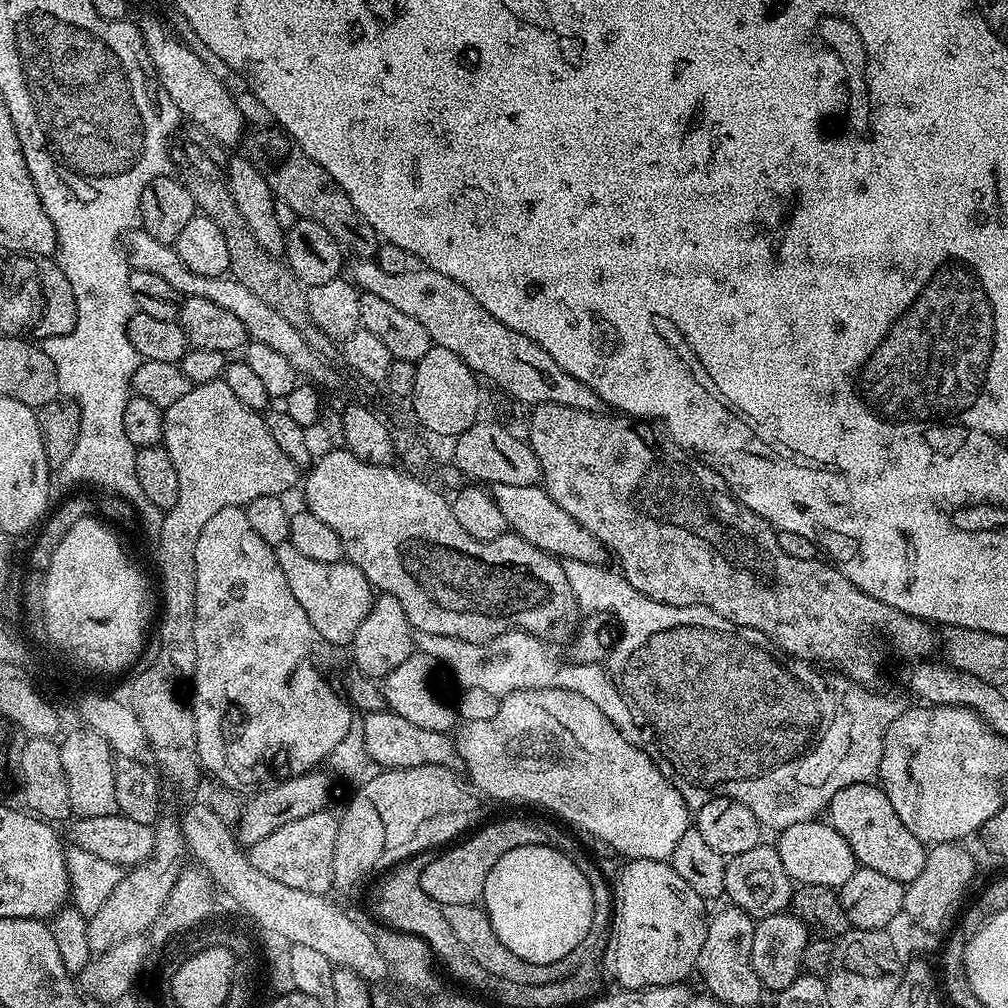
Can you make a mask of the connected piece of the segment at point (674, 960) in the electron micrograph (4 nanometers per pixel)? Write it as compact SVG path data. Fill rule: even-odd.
M629 859L628 864L624 868L624 873L620 876L620 888L618 884L618 915L614 920L614 947L610 952L610 962L612 960L612 972L616 975L616 980L621 989L630 992L642 992L646 988L657 988L658 986L666 986L667 984L679 984L687 981L688 975L696 972L696 963L698 962L698 954L702 954L702 942L706 942L706 930L710 919L710 912L707 912L706 902L698 894L694 894L694 890L690 890L690 886L686 886L686 882L682 882L682 878L678 878L678 874L672 869L671 863L663 860L634 860Z

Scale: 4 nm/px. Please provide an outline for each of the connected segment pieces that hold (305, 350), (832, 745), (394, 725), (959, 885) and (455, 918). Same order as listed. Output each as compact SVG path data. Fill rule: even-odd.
M143 230L133 231L127 237L126 264L133 272L146 270L150 274L158 274L158 278L162 278L167 284L174 286L174 290L178 290L181 297L207 298L210 302L222 306L224 310L230 310L230 314L234 314L238 318L238 322L242 322L242 326L246 326L249 341L257 340L265 346L271 346L273 350L278 350L278 354L286 357L290 361L290 366L294 366L294 370L305 381L311 382L321 389L332 388L339 382L340 376L332 369L333 365L320 356L318 350L314 350L314 346L310 346L310 342L306 342L306 338L302 338L302 334L298 330L294 330L294 326L290 326L290 322L286 322L286 318L282 318L282 314L278 314L278 310L274 310L274 306L266 306L266 302L262 302L262 298L250 294L250 290L246 290L246 286L242 286L242 282L233 280L231 275L194 274L190 270L190 266L186 266L186 262L182 262L182 258L177 254L173 245L158 242L158 238L154 238Z
M565 560L563 561L563 566L566 578L572 587L573 601L579 607L581 604L586 610L585 613L609 614L608 612L616 612L617 621L615 620L615 623L618 628L618 623L620 623L621 632L619 628L618 639L610 649L611 654L608 660L612 663L612 666L616 666L618 662L622 666L622 662L626 662L624 668L628 672L620 672L620 676L626 676L624 684L622 684L622 678L613 681L612 676L606 675L603 665L598 662L559 664L556 661L555 654L552 653L551 646L544 644L548 642L545 642L539 636L531 636L529 632L523 630L503 632L502 635L495 636L494 639L479 645L479 647L474 642L459 640L453 636L416 632L414 636L415 651L425 652L426 655L433 656L437 665L444 667L445 664L456 675L456 680L460 683L459 687L461 689L477 688L478 690L487 690L488 693L503 698L512 692L526 690L527 688L557 687L570 690L579 696L585 696L590 702L594 702L594 706L598 706L598 710L602 710L602 714L606 714L606 718L610 718L612 725L631 744L636 745L637 748L644 749L653 758L658 757L661 765L667 766L669 764L669 768L666 768L667 775L670 777L672 785L682 794L684 803L692 810L700 809L704 803L708 803L719 796L722 798L734 798L738 802L742 802L742 806L750 806L750 810L754 810L754 818L758 818L758 822L765 829L776 828L775 830L782 830L786 826L794 826L794 822L817 819L827 809L828 803L834 798L834 794L838 794L838 790L855 784L871 784L879 777L884 735L894 722L894 718L898 718L902 711L902 704L899 704L898 701L891 700L890 697L883 696L880 692L872 692L876 690L858 684L835 670L821 670L815 663L799 660L797 656L788 656L780 651L775 644L768 641L766 634L762 634L758 630L739 628L737 624L731 624L726 618L722 618L722 614L718 614L706 606L670 606L669 604L652 600L646 594L634 590L634 586L627 584L623 575L617 574L615 571L613 571L614 573L607 572L607 567L598 564Z
M391 710L382 712L365 712L360 724L365 739L366 750L381 769L413 768L414 766L442 766L453 770L461 767L460 755L456 749L456 741L449 733L438 730L426 730L422 726L414 726L402 714L394 714Z
M960 842L931 845L926 854L926 866L922 866L922 874L918 874L918 878L914 878L914 882L904 889L903 912L910 914L923 930L940 934L943 928L951 929L952 919L961 915L960 903L976 876L976 860L964 847Z
M464 903L448 904L446 913L451 929L455 931L457 937L464 941L466 950L472 959L481 962L483 967L492 969L492 972L500 973L500 976L508 980L520 981L520 983L527 984L527 986L541 987L544 984L560 984L560 980L572 980L572 976L576 976L576 972L580 972L580 968L584 968L584 964L588 964L588 960L592 960L592 964L602 968L608 954L610 927L614 920L614 912L604 912L604 920L600 920L599 904L594 903L591 928L587 932L586 938L566 958L560 958L556 963L538 964L526 962L510 950L506 950L503 940L498 939L494 933L492 923L489 922L488 913L485 912L483 907Z

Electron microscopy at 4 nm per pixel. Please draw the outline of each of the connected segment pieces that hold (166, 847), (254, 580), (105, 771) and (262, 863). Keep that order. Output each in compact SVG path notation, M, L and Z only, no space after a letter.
M175 819L162 820L155 825L154 846L148 859L129 867L118 884L110 890L109 897L98 906L98 912L87 917L87 941L93 954L110 950L112 946L118 946L118 942L126 942L126 938L144 936L162 910L180 869L185 867L186 845L179 823Z
M230 506L226 510L218 510L206 526L198 534L198 546L194 546L194 578L196 579L196 617L194 618L194 646L196 647L196 673L190 681L192 687L192 700L190 707L194 718L194 730L198 734L197 760L205 773L213 776L225 789L239 790L248 788L256 790L278 780L289 780L301 776L303 772L313 771L320 759L328 758L340 742L346 738L354 725L353 709L347 699L339 691L332 689L328 681L328 659L331 658L333 649L314 630L314 622L306 618L306 610L302 610L298 598L290 590L290 585L282 574L282 566L278 566L276 549L271 544L262 542L262 537L250 526L247 511L240 506Z
M76 726L73 732L65 731L64 740L59 741L62 770L66 770L66 786L70 790L72 816L86 818L106 818L118 812L118 797L114 795L114 770L117 757L110 742L94 730Z
M325 810L310 814L310 818L291 820L281 828L276 828L272 834L250 848L252 864L258 866L262 874L270 874L270 878L286 882L286 886L294 886L294 890L306 890L319 896L331 893L334 888L334 846L340 822L330 813L331 811Z

